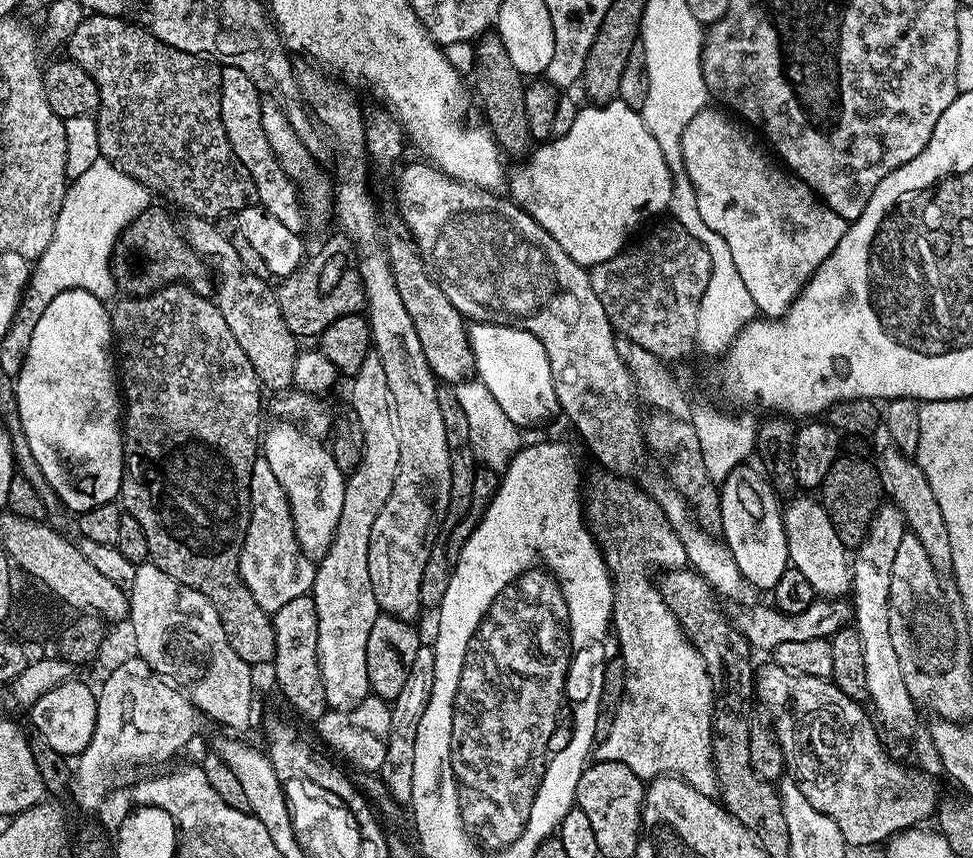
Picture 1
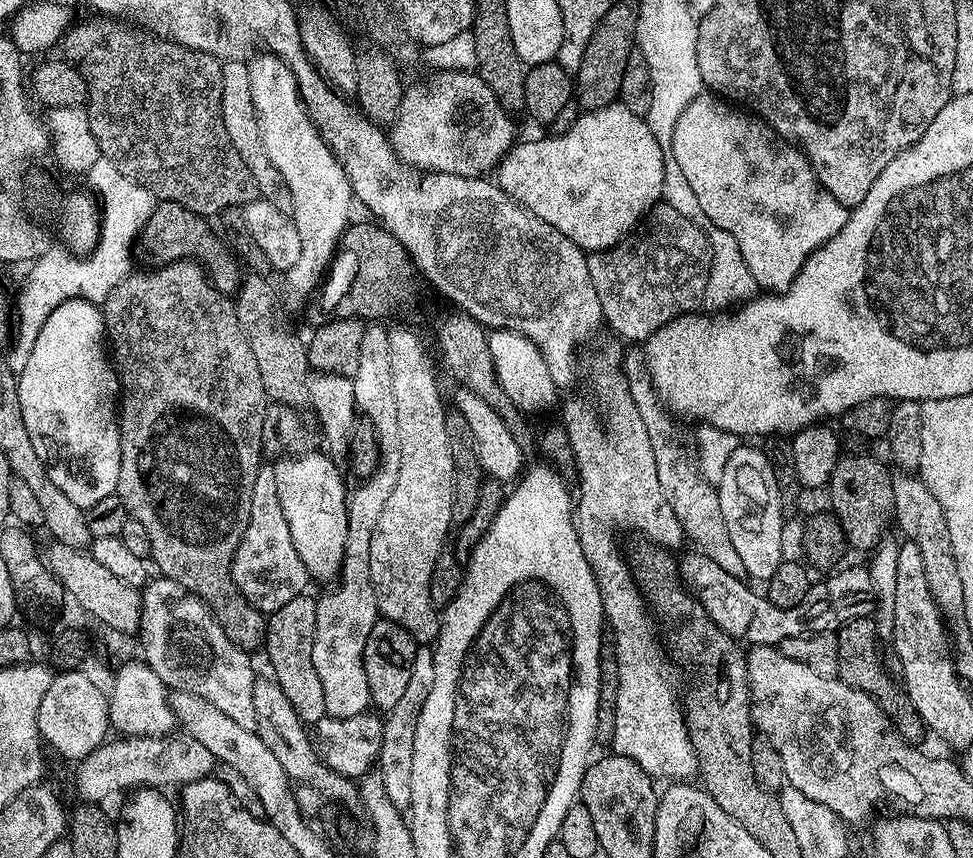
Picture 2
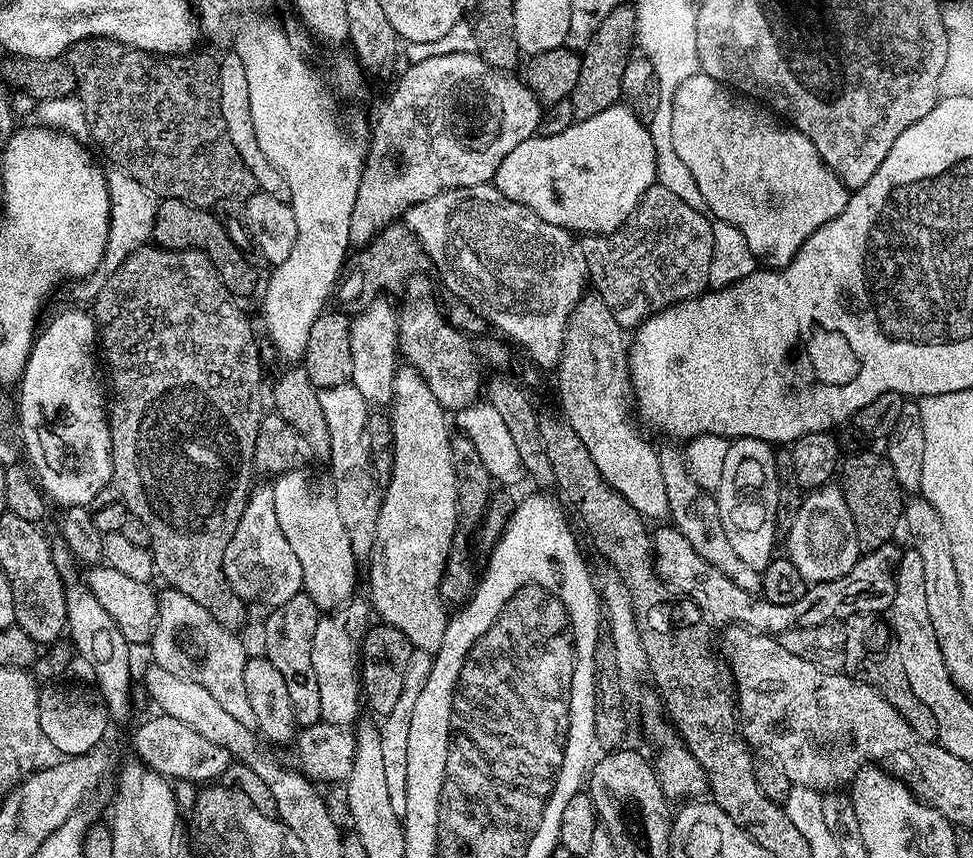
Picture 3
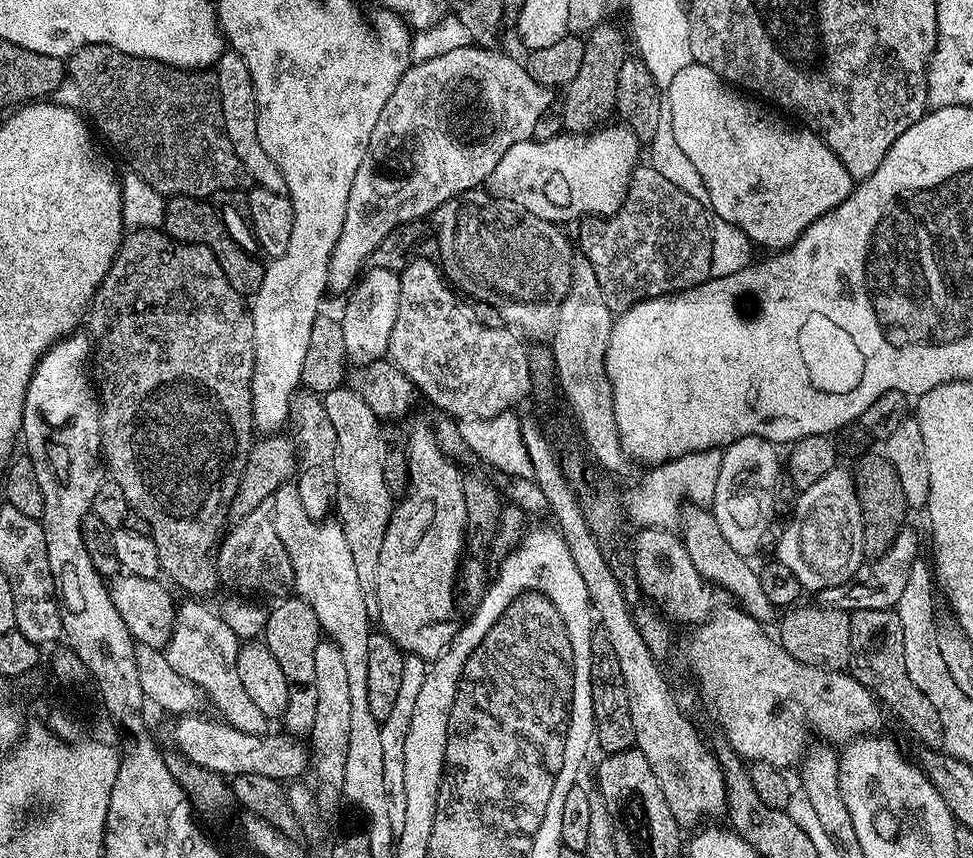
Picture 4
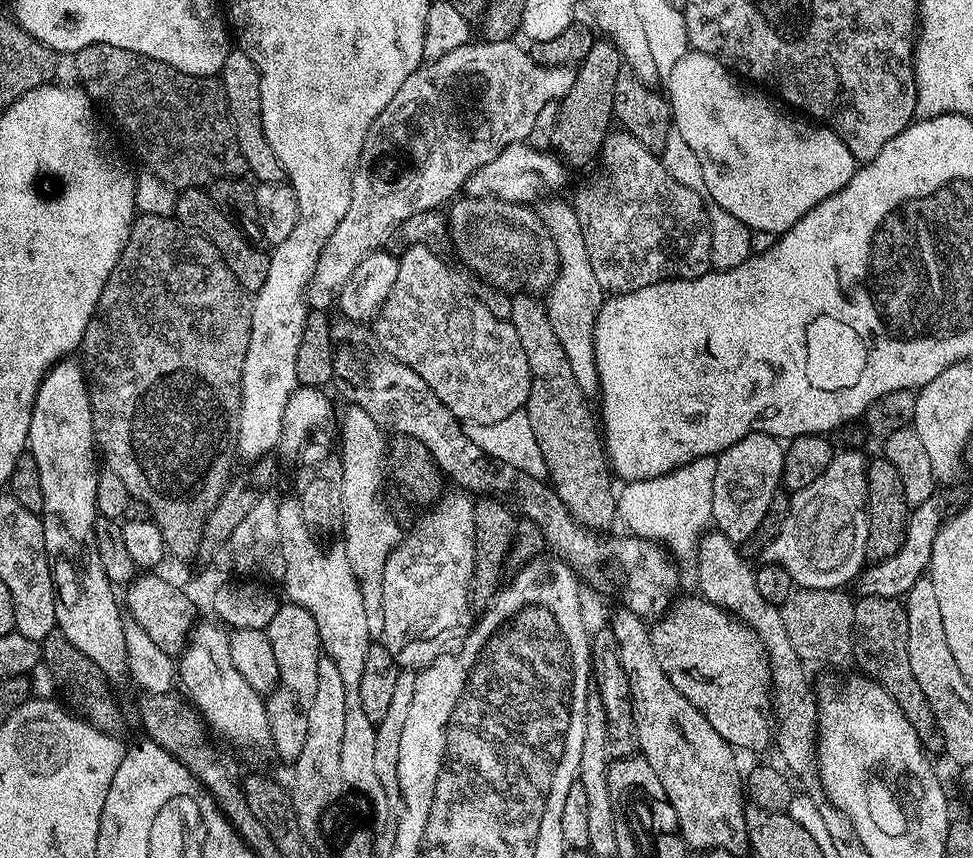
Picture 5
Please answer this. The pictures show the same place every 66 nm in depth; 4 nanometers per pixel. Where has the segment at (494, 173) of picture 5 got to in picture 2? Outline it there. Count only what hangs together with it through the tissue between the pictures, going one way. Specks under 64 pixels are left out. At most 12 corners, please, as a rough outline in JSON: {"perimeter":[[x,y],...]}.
{"perimeter":[[619,102],[513,143],[500,189],[585,253],[665,195],[664,153]]}

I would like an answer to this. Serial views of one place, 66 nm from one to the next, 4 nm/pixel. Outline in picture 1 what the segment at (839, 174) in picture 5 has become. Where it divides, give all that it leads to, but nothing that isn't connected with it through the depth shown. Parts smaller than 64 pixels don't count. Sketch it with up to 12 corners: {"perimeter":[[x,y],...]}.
{"perimeter":[[712,106],[682,130],[706,226],[781,316],[849,221]]}

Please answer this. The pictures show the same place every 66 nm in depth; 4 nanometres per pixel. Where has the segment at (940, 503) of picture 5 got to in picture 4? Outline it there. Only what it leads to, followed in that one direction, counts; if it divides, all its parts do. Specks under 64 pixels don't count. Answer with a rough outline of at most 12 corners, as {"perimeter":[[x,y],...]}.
{"perimeter":[[900,531],[852,579],[819,589],[826,608],[895,609],[919,538]]}

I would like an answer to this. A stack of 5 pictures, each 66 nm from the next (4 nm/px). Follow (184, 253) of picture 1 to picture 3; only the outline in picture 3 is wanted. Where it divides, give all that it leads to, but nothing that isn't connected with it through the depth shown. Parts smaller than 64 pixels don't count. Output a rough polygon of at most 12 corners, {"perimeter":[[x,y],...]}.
{"perimeter":[[161,199],[151,239],[204,252],[226,290],[261,283],[215,211]]}

